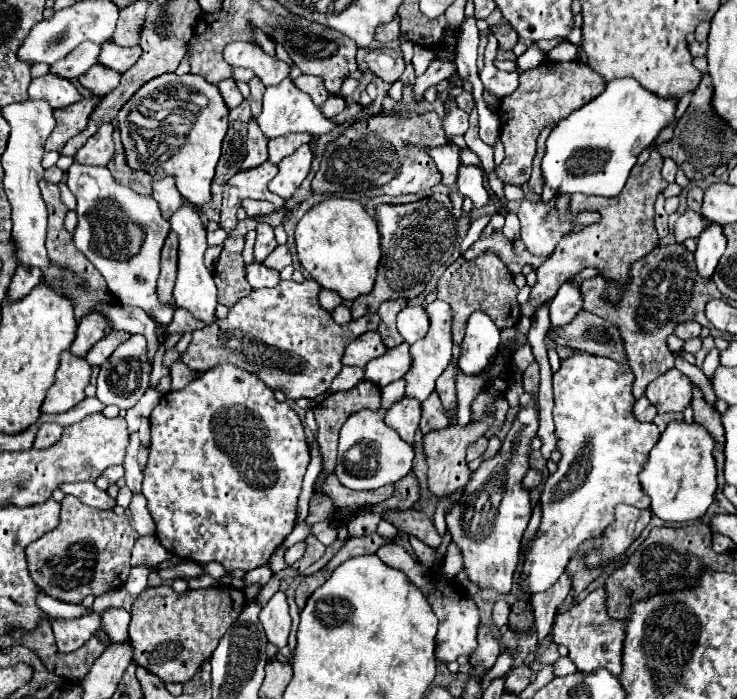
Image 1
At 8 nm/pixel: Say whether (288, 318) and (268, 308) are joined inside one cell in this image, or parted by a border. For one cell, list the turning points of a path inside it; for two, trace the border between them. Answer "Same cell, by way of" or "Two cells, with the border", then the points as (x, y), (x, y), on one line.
Same cell, by way of (278, 318)

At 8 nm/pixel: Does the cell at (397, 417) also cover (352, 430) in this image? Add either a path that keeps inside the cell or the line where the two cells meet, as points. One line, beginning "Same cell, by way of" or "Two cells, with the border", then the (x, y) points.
Two cells, with the border (405, 395), (400, 402), (396, 402), (396, 405), (388, 410), (385, 421), (390, 428), (398, 432), (404, 442), (412, 445)

